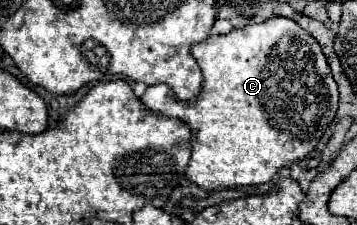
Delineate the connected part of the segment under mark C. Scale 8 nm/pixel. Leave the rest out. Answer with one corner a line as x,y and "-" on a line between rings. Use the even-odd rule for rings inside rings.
274,16
262,24
252,24
230,34
210,36
192,46
192,56
202,68
204,88
194,102
182,102
166,84
148,86
140,98
150,110
184,120
192,128
192,156
186,176
204,190
234,186
260,186
286,164
304,160
314,152
318,140
332,124
338,110
338,84
322,54
320,44
294,20
-
278,114
282,120
276,120

